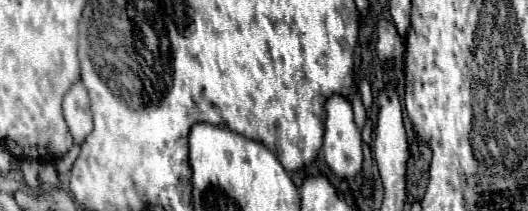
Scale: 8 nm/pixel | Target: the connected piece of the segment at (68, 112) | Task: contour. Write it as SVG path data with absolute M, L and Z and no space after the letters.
M75 82L71 90L63 98L63 116L65 122L75 138L77 144L85 140L85 134L93 130L93 120L91 120L91 108L89 108L89 94L83 82Z

